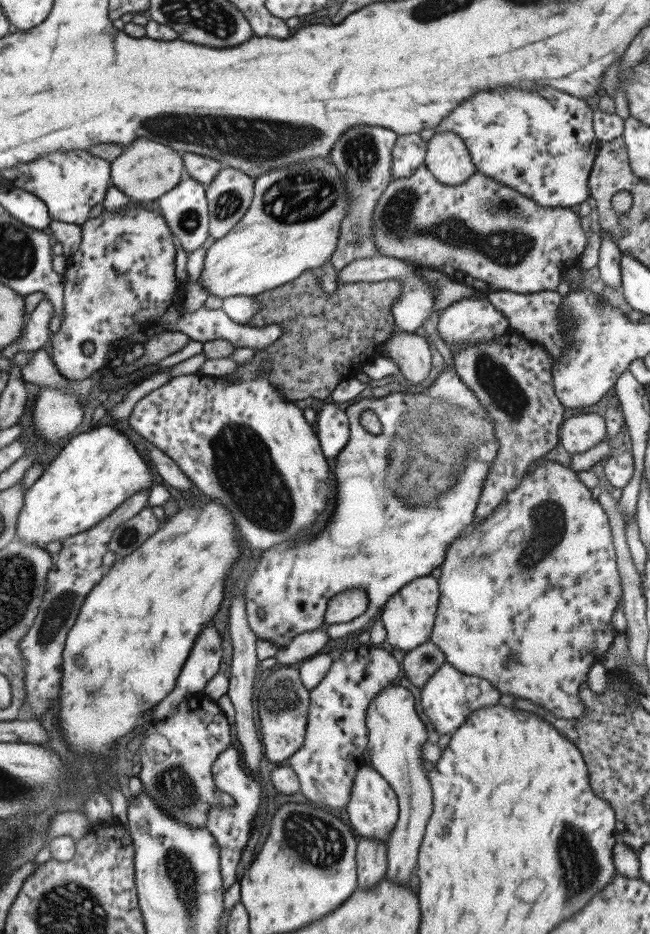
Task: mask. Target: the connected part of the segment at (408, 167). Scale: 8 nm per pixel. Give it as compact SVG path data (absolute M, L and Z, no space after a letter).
M417 132L396 135L391 147L391 181L411 176L424 162L425 152L426 142L419 137Z

